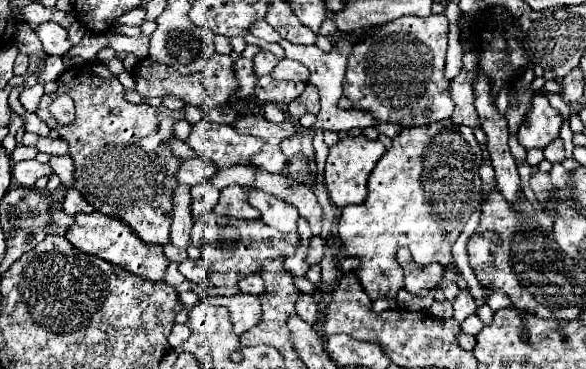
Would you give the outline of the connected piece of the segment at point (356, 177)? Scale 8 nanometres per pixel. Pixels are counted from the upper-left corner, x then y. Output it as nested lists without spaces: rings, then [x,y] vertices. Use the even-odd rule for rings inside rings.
[[[364,134],[362,136],[346,136],[336,146],[330,148],[324,178],[326,178],[326,188],[328,188],[330,200],[338,208],[344,208],[348,204],[362,204],[366,200],[368,176],[384,152],[386,152],[386,148],[380,140],[370,140]]]

